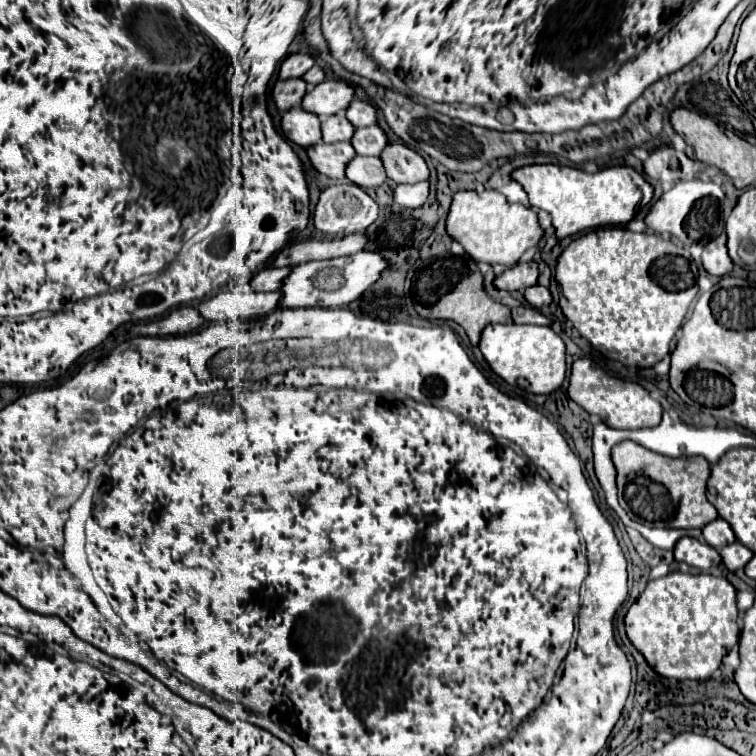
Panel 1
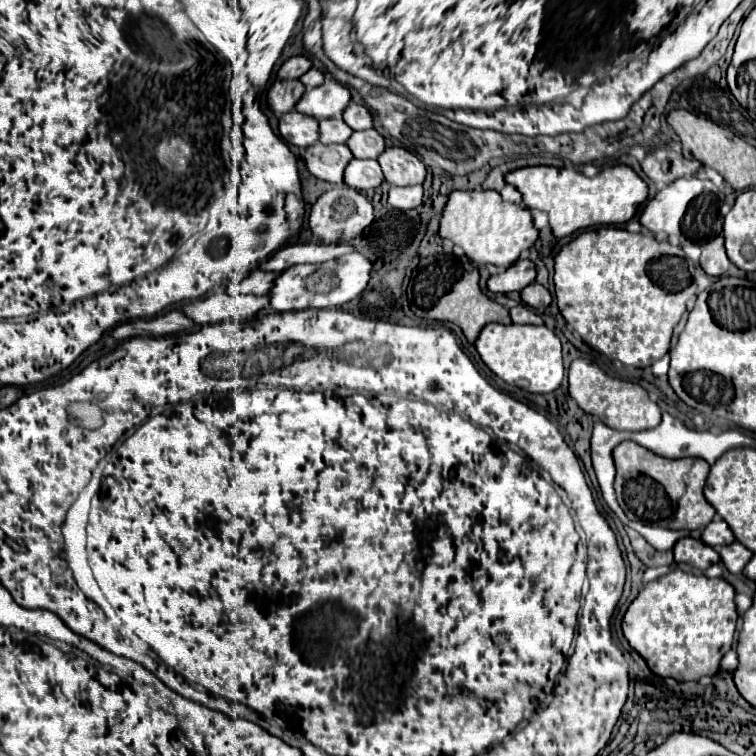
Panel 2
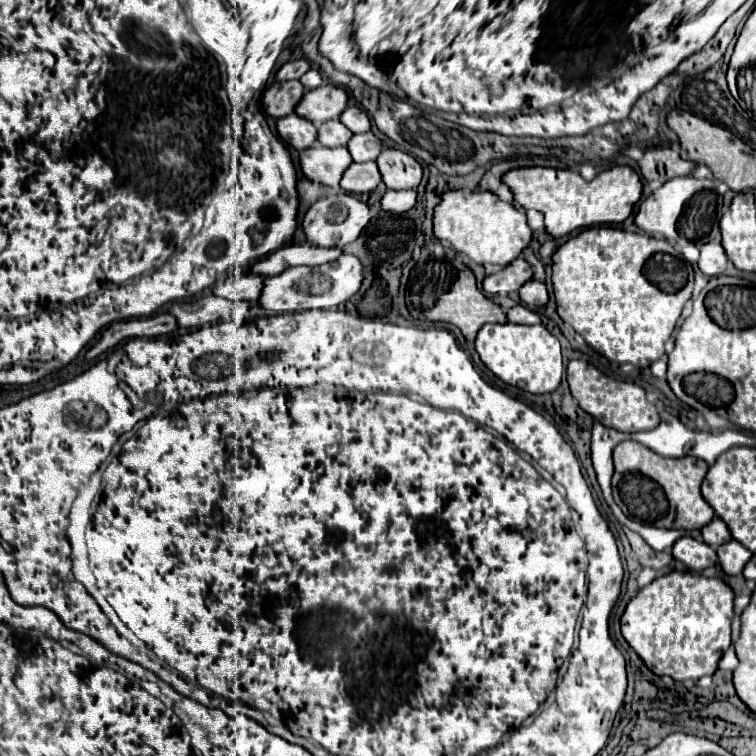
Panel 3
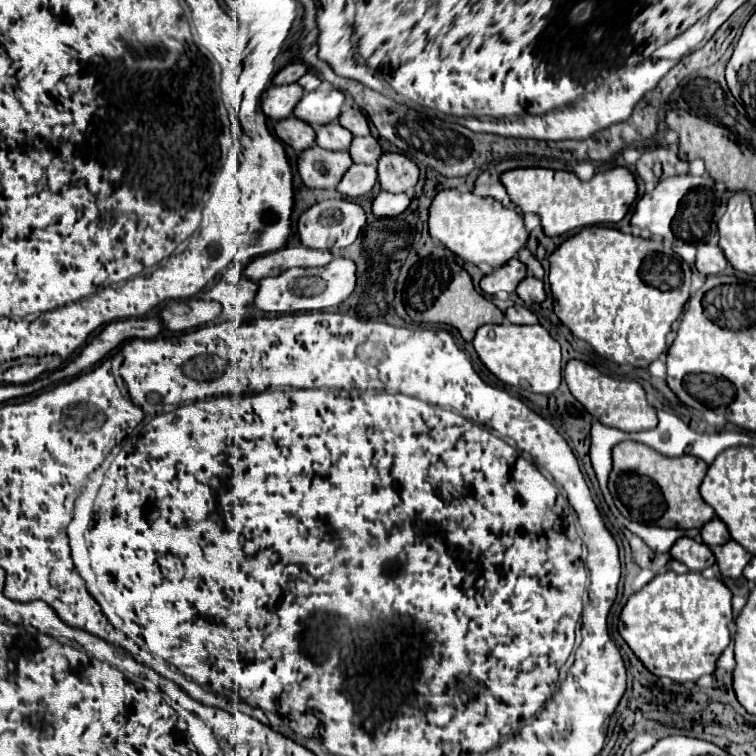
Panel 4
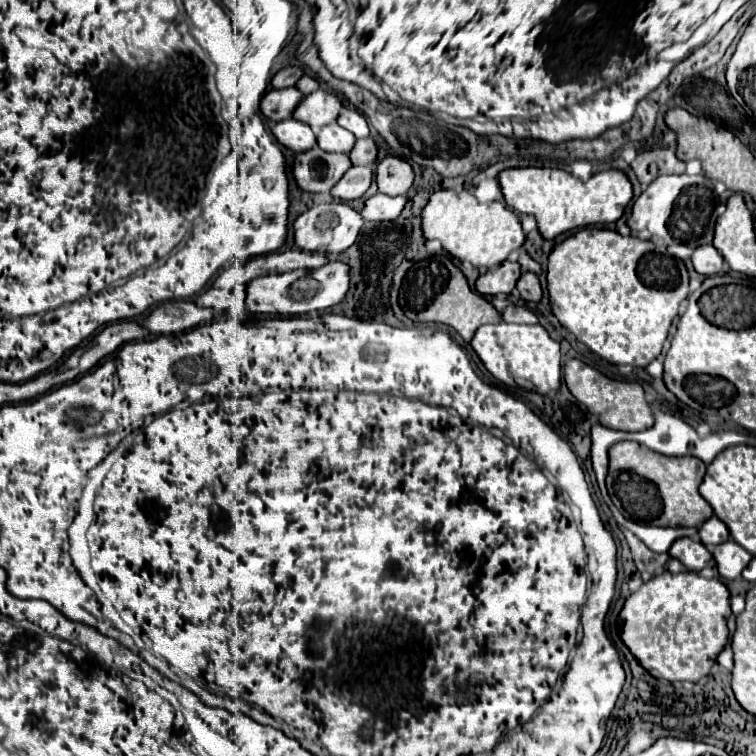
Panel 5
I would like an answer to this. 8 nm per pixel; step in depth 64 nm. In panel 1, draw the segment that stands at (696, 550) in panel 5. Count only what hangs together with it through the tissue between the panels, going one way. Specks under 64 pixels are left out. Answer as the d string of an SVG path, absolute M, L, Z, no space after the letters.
M680 538L674 548L674 558L678 562L686 562L700 570L708 570L722 562L720 554L712 546L702 544L696 538Z

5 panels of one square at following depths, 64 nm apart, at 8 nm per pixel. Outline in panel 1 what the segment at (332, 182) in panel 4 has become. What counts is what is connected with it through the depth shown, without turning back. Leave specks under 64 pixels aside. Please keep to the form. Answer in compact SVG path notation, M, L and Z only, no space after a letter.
M318 142L308 148L308 156L318 172L342 180L346 166L356 156L356 152L350 142L334 142L334 144Z

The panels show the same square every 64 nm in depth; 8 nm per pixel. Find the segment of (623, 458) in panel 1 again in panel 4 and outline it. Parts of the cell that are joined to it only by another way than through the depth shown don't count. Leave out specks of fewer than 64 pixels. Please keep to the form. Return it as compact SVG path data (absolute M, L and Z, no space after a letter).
M620 442L612 450L614 468L610 474L610 494L616 508L634 522L660 528L702 528L714 518L714 510L702 500L700 484L708 466L696 456L664 458L640 442Z

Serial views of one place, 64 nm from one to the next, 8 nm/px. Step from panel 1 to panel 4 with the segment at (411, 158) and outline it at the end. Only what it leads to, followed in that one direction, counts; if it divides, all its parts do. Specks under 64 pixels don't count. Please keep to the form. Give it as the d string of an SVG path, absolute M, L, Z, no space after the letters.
M384 152L378 160L378 182L388 192L412 192L420 178L414 160L400 152Z

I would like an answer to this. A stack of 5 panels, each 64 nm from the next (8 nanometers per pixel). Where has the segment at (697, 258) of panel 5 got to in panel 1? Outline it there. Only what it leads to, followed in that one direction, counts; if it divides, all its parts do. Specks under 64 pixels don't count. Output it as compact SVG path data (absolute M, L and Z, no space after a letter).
M722 232L718 238L714 238L712 242L706 244L704 254L702 254L702 264L706 268L708 274L714 276L726 276L732 272L734 264L732 258L728 256L728 248L726 248L726 234Z

